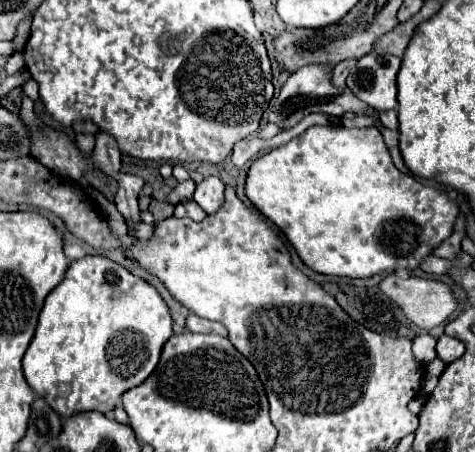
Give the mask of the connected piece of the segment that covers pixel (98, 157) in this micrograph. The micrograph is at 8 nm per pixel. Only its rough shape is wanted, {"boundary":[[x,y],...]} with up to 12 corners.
{"boundary":[[97,134],[91,162],[113,176],[121,152],[111,136]]}

